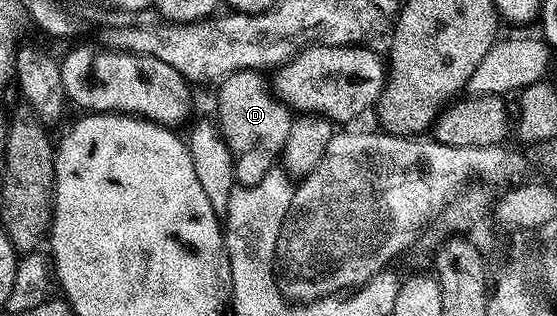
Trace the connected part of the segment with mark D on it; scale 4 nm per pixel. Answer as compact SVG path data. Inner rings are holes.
M243 70L230 73L217 85L219 102L215 105L214 116L217 118L220 135L225 139L229 151L235 154L235 179L243 187L261 183L268 171L276 168L285 147L285 139L289 139L289 127L293 120L292 110L275 96L269 88L268 78L266 81L263 77L266 76L258 70Z

